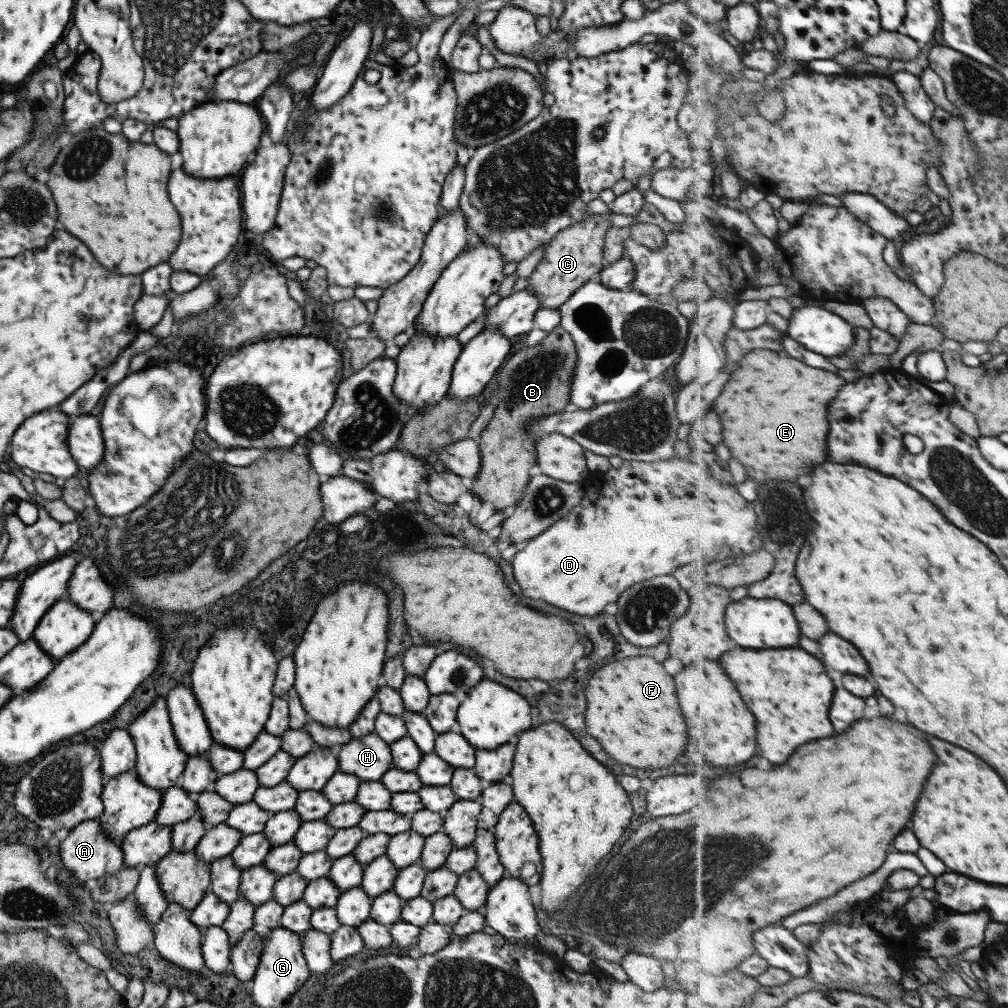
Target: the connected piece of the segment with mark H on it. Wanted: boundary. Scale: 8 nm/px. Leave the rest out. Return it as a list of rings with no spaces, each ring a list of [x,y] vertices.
[[[374,732],[362,737],[351,737],[337,752],[339,772],[353,774],[365,782],[377,782],[381,775],[393,768],[387,742]]]

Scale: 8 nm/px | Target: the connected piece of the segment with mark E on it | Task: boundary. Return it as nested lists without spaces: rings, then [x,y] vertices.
[[[771,349],[752,350],[745,356],[745,360],[741,362],[741,368],[735,370],[733,374],[733,382],[729,382],[723,390],[723,396],[715,402],[715,410],[721,414],[723,424],[725,424],[725,444],[731,446],[731,452],[735,458],[739,458],[745,466],[751,478],[755,478],[757,482],[765,482],[765,480],[797,480],[797,476],[801,474],[811,474],[811,470],[817,464],[823,464],[827,460],[827,434],[829,434],[829,420],[827,420],[827,412],[829,412],[829,404],[831,400],[839,394],[839,390],[847,384],[845,378],[841,378],[839,374],[827,372],[827,370],[819,370],[819,368],[811,368],[801,360],[795,360],[791,356],[787,356],[787,352],[776,351]]]

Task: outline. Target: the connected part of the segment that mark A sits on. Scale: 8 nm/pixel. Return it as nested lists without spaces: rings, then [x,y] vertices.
[[[85,820],[77,824],[68,832],[66,839],[60,842],[58,856],[60,863],[65,866],[79,882],[91,884],[101,875],[110,875],[117,872],[123,866],[123,854],[120,846],[113,844],[113,841],[99,828],[99,822]]]

